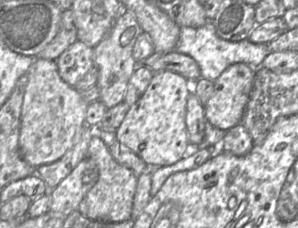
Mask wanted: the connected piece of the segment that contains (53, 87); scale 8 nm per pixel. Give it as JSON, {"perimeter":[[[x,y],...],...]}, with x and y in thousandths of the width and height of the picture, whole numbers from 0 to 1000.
{"perimeter":[[[117,254],[91,316],[91,377],[70,469],[64,592],[70,689],[117,737],[198,702],[245,645],[252,588],[289,553],[292,469],[295,452],[275,412],[208,351],[188,268]]]}

